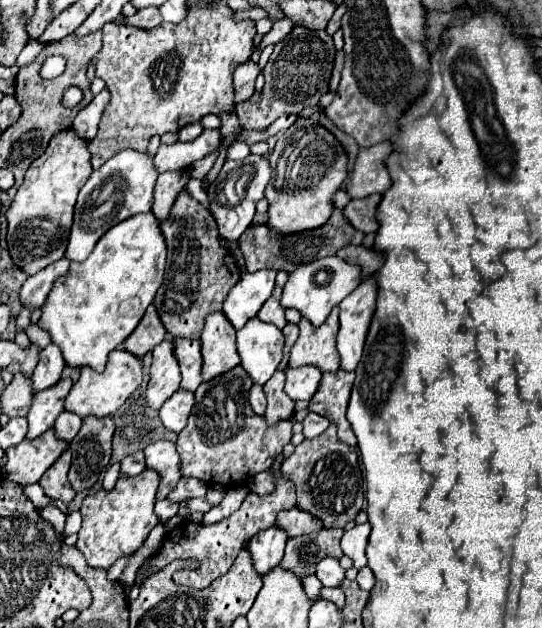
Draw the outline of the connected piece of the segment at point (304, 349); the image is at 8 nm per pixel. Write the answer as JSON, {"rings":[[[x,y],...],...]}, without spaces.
{"rings":[[[338,307],[332,309],[328,319],[320,327],[312,327],[306,319],[298,323],[300,337],[290,351],[290,367],[314,365],[320,371],[336,373],[340,367],[340,357],[336,351],[338,333]]]}

